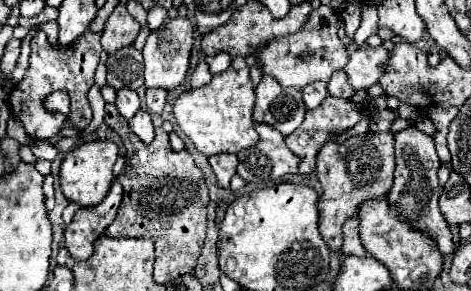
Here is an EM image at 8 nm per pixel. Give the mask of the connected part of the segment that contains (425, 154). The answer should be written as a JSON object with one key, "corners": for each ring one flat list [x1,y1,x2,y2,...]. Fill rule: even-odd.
{"corners":[[415,125,403,131,393,133,395,135,395,159,397,159,397,167,395,167,395,181,393,187,389,191,389,201,399,205,399,209,403,211,405,217,409,217,409,221,413,223,413,227,427,231,429,235,435,237,437,247,441,251,441,257,449,257,455,253,455,243,451,239,451,231,449,225,445,221,445,217,439,211,439,181,437,181,437,169,439,169,439,157,435,153,435,145,433,139,429,135,425,135,423,131,419,131]]}

